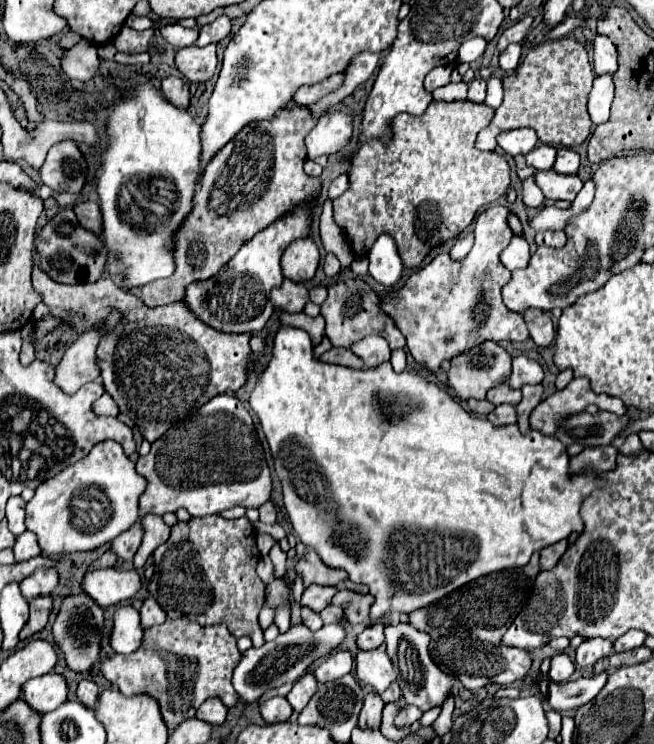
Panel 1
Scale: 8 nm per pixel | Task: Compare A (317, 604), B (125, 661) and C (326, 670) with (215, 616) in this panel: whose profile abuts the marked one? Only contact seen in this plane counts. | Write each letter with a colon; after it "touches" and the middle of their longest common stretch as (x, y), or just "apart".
A: apart
B: touches (205, 625)
C: apart

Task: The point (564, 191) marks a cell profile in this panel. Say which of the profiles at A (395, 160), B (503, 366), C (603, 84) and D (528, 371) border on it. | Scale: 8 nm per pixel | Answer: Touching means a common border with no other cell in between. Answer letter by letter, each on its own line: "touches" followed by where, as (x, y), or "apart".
A: apart
B: apart
C: apart
D: apart

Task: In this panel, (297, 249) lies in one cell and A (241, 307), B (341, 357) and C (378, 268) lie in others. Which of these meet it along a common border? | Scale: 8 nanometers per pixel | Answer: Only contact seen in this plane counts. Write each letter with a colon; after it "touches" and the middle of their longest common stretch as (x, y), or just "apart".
A: touches (284, 250)
B: apart
C: apart

